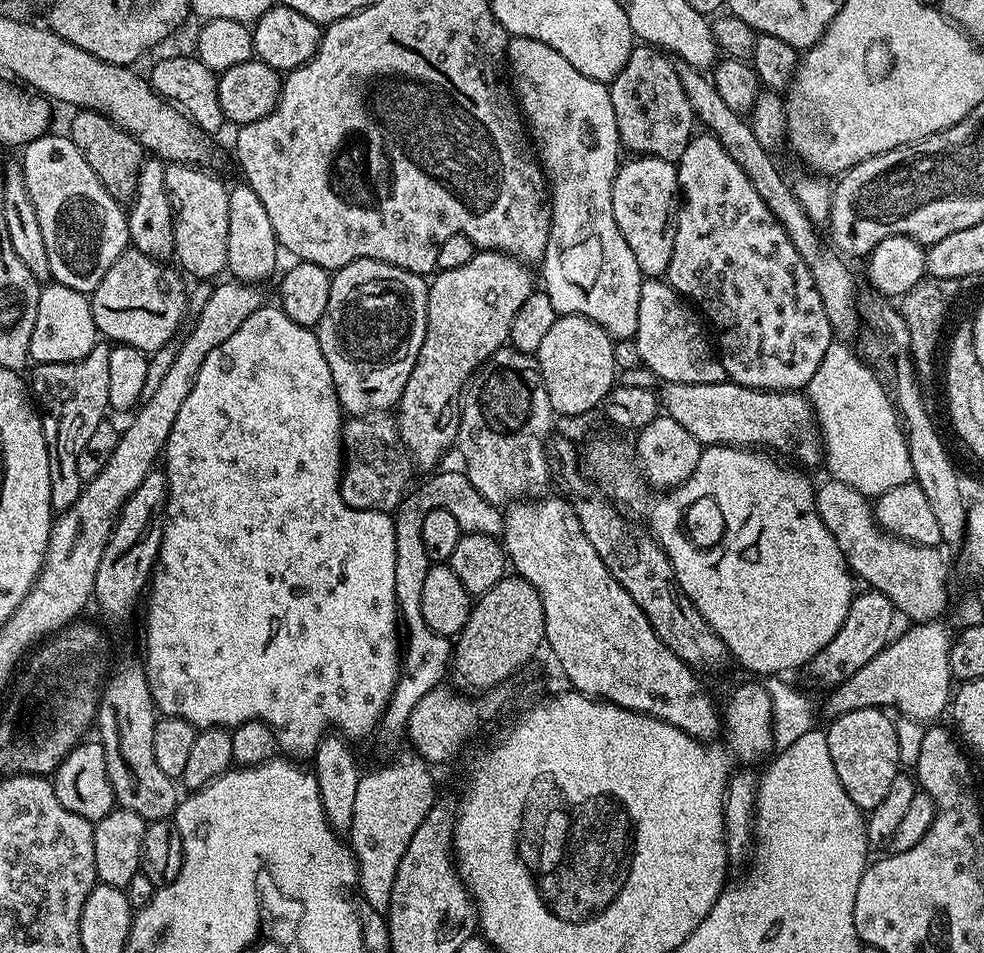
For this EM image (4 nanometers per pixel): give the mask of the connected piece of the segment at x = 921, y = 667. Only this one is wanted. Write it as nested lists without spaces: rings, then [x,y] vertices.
[[[939,619],[913,623],[904,633],[897,635],[862,670],[849,680],[831,689],[824,712],[828,718],[846,714],[850,710],[897,708],[901,717],[921,722],[936,722],[940,715],[947,713],[954,695],[954,677],[950,670],[950,650],[953,633]]]

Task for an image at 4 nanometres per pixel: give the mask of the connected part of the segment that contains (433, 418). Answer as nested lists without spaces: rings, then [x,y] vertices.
[[[480,250],[474,258],[470,258],[470,262],[466,262],[466,266],[445,272],[437,271],[431,277],[428,285],[426,338],[422,342],[418,362],[414,362],[414,370],[410,370],[410,378],[402,390],[398,405],[400,441],[417,469],[435,469],[439,465],[436,463],[440,455],[456,444],[456,436],[460,432],[462,393],[466,385],[485,360],[489,360],[496,351],[509,343],[508,335],[514,314],[522,310],[522,302],[526,302],[534,290],[532,272],[528,268],[531,267],[525,261],[507,256],[505,252]]]

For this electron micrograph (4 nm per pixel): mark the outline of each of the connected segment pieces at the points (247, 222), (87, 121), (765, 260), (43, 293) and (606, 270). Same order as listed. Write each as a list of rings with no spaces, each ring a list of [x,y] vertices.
[[[247,182],[232,184],[228,194],[228,233],[226,234],[227,271],[233,272],[240,282],[261,282],[276,268],[278,245],[274,226],[270,226],[270,214],[262,206],[262,198],[254,194]]]
[[[80,110],[75,115],[72,120],[72,132],[70,131],[70,139],[74,146],[78,146],[82,158],[90,162],[90,170],[98,174],[110,198],[117,200],[121,206],[131,205],[138,186],[138,170],[146,159],[144,147],[129,132],[119,128],[113,120],[100,112]]]
[[[713,134],[703,135],[693,135],[692,141],[688,143],[682,158],[676,164],[682,203],[675,213],[674,254],[670,254],[670,266],[666,273],[667,284],[691,301],[706,317],[707,323],[714,333],[715,343],[718,345],[718,359],[731,383],[741,384],[747,388],[760,388],[763,392],[794,392],[807,389],[810,378],[814,378],[814,370],[818,370],[818,366],[822,366],[822,358],[826,358],[826,350],[834,343],[834,331],[826,316],[821,295],[818,294],[818,288],[814,284],[810,270],[807,269],[806,262],[802,260],[801,255],[790,242],[790,238],[787,237],[782,222],[778,222],[778,218],[774,218],[774,214],[770,212],[766,202],[758,194],[758,190],[754,190],[754,186],[742,170],[742,166],[738,166],[738,162],[734,162],[734,158],[730,158],[730,154],[722,146],[719,137]]]
[[[48,282],[40,289],[37,308],[38,318],[34,318],[34,334],[30,338],[30,357],[36,364],[78,362],[94,350],[98,333],[92,301],[85,293],[70,290],[70,286]]]
[[[512,36],[509,39],[506,68],[510,73],[511,87],[514,89],[514,95],[520,105],[531,139],[534,141],[540,167],[544,170],[550,189],[552,229],[542,261],[542,267],[544,267],[543,292],[550,298],[550,303],[554,305],[557,314],[564,308],[572,308],[572,296],[637,296],[639,299],[646,277],[640,271],[638,261],[634,259],[634,253],[630,250],[630,246],[626,246],[626,238],[622,238],[622,230],[618,230],[618,222],[614,222],[614,210],[612,209],[612,183],[616,177],[616,170],[622,163],[622,155],[620,156],[622,145],[618,134],[618,118],[614,118],[614,102],[609,85],[602,80],[586,78],[586,74],[574,70],[574,66],[570,66],[570,62],[566,62],[566,58],[562,58],[562,54],[558,54],[558,50],[550,50],[550,46],[546,46],[546,42],[538,42],[534,38],[526,38],[525,36]]]

